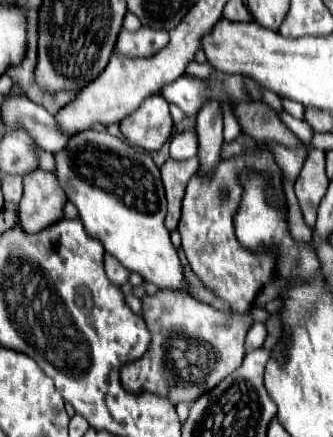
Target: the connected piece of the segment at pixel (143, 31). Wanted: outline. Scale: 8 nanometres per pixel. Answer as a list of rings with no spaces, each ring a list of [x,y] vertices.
[[[140,26],[140,30],[130,32],[126,28],[120,30],[114,54],[136,58],[136,56],[152,56],[168,44],[168,32],[166,30],[154,30],[150,26]]]

